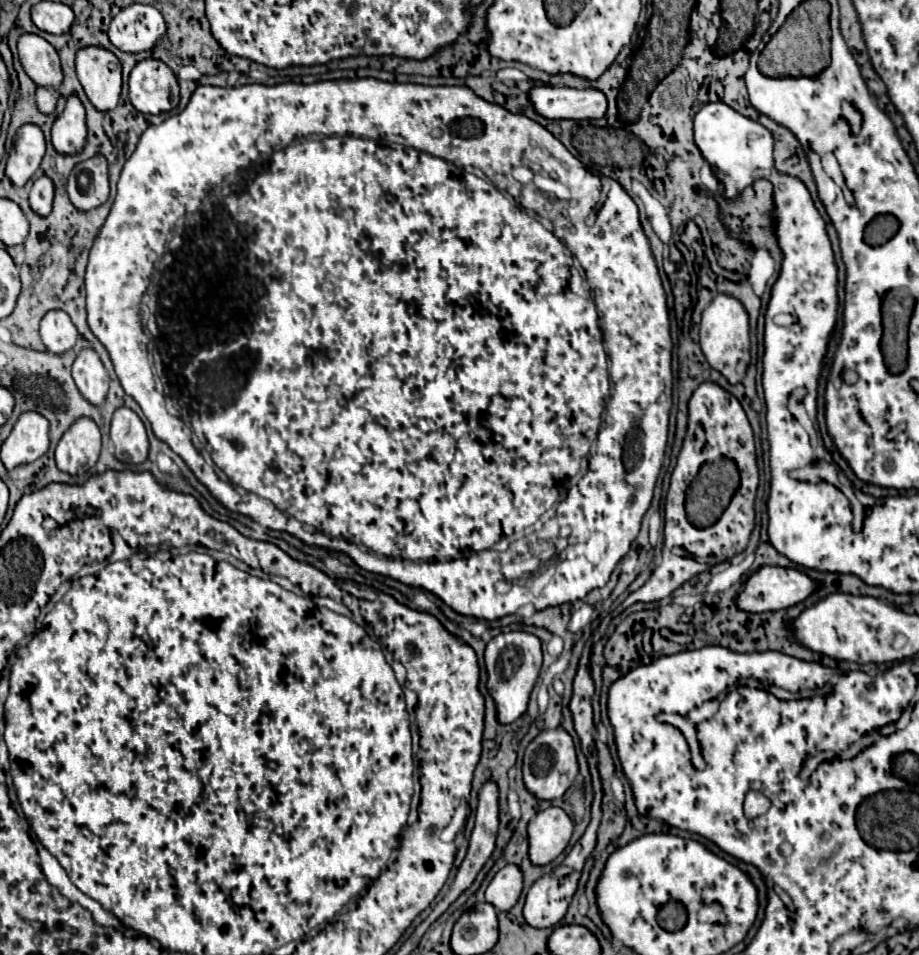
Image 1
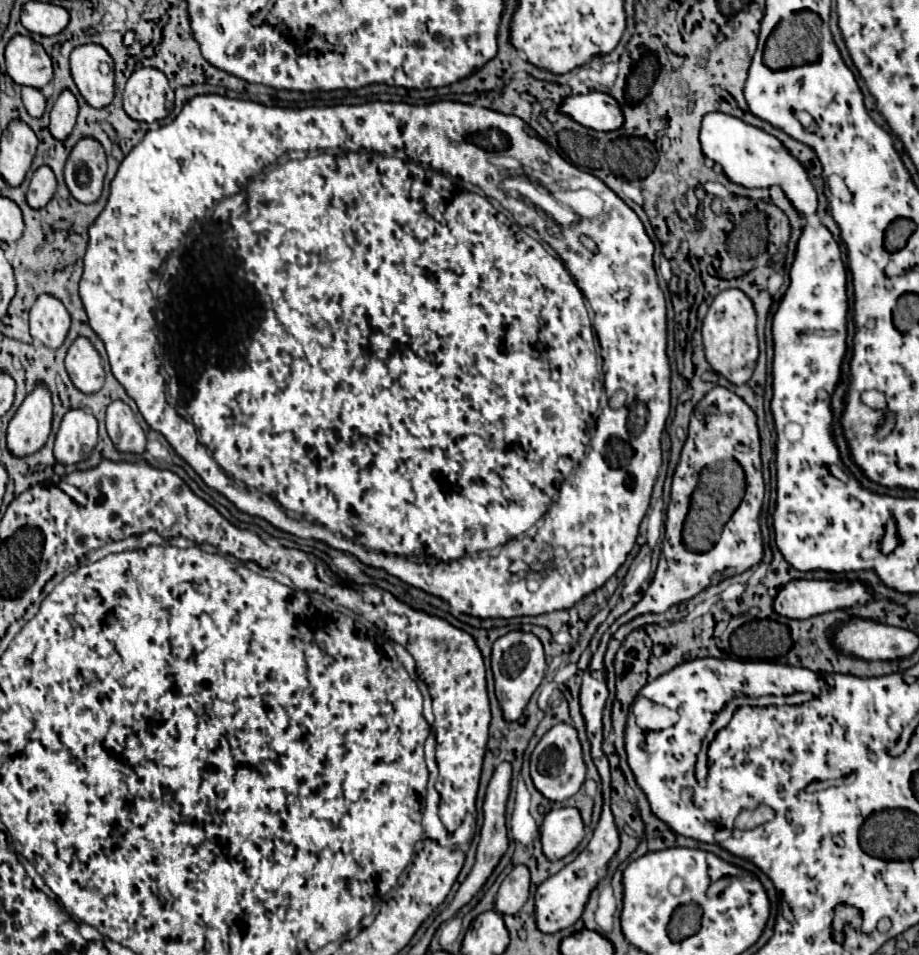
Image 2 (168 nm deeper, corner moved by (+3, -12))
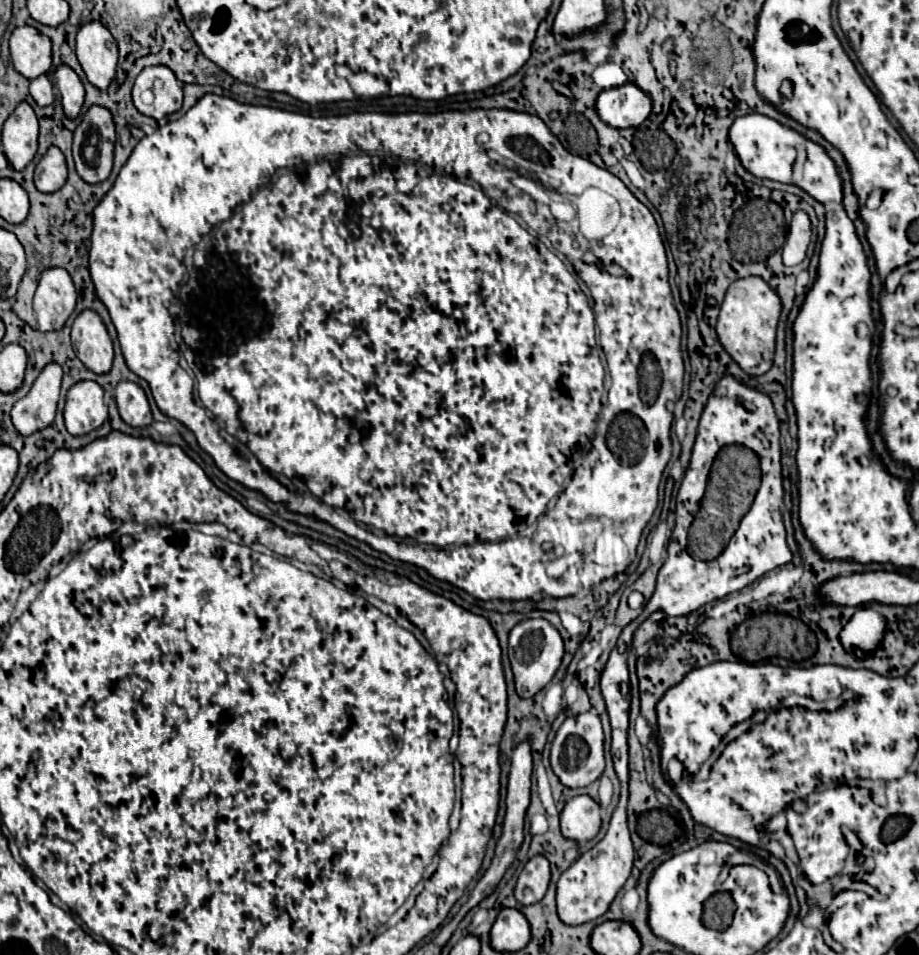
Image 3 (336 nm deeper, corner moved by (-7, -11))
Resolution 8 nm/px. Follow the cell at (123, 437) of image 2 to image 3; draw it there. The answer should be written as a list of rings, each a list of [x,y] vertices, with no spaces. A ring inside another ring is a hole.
[[[119,381],[119,385],[115,387],[115,399],[125,423],[133,427],[145,427],[153,423],[147,395],[137,383]]]

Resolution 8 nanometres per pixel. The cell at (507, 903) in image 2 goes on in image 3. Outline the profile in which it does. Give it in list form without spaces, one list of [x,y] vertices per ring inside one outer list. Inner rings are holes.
[[[535,855],[527,861],[527,865],[523,867],[523,871],[517,879],[515,899],[521,905],[537,903],[547,893],[549,883],[551,883],[551,865],[549,865],[547,857]]]

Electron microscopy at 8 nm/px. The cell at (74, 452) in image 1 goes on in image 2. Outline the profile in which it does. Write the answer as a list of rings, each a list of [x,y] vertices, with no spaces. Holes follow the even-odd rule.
[[[71,410],[63,416],[55,438],[55,458],[59,464],[77,464],[91,456],[97,446],[97,420],[83,410]]]

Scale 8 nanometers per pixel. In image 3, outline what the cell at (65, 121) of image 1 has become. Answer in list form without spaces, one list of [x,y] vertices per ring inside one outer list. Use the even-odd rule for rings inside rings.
[[[61,65],[53,73],[53,83],[59,89],[65,115],[69,119],[77,117],[79,111],[81,111],[81,105],[83,105],[83,97],[85,97],[83,83],[81,83],[79,75],[69,65]]]

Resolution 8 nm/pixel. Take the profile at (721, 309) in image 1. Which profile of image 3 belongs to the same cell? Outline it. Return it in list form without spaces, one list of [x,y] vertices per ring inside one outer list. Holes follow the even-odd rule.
[[[757,275],[737,279],[727,289],[721,313],[717,319],[717,335],[725,351],[739,363],[749,375],[763,375],[773,365],[775,355],[775,333],[781,315],[781,299],[777,291]]]

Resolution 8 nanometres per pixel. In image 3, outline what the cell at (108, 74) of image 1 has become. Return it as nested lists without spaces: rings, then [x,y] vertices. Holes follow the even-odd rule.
[[[101,21],[85,23],[77,33],[77,59],[97,89],[107,89],[115,77],[117,43]]]

